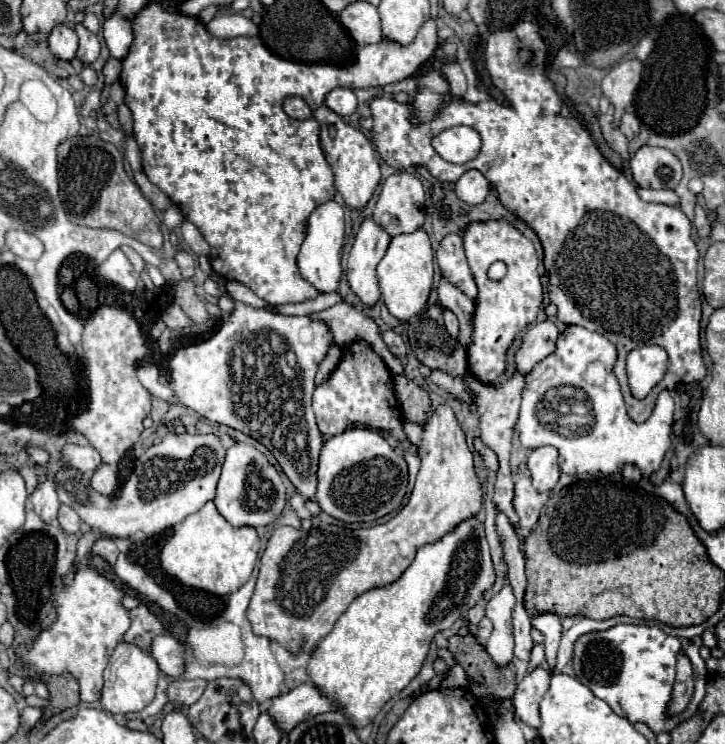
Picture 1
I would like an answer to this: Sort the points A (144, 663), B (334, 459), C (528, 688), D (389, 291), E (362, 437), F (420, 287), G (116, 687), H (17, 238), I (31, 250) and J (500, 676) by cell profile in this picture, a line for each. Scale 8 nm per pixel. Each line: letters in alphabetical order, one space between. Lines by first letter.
A G
B E
C
D F
H I
J

